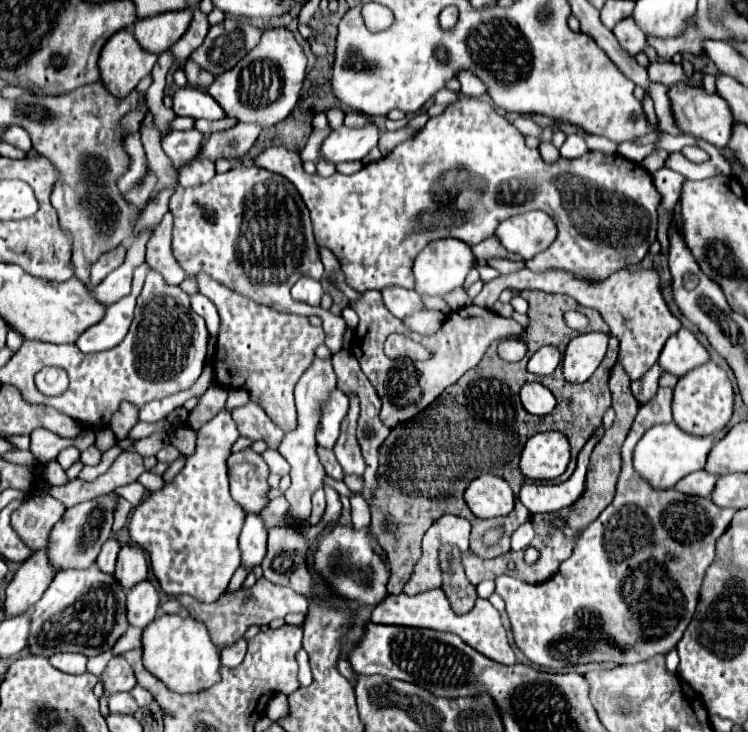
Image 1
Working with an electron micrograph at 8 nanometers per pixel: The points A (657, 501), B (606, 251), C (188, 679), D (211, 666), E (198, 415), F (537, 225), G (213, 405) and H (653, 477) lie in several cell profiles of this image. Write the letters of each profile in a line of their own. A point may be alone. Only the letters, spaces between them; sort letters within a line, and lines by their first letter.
A
B
C D
E G
F
H

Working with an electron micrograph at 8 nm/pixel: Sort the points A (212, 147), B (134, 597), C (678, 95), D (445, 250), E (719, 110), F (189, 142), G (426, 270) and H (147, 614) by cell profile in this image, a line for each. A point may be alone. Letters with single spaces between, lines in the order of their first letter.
A
B H
C E
D G
F

